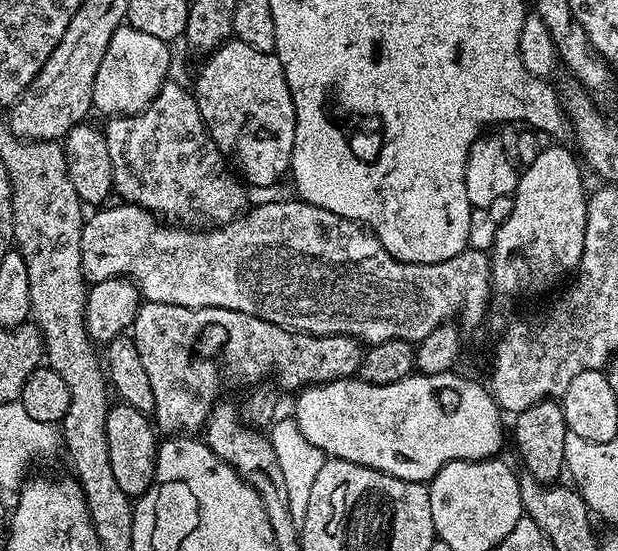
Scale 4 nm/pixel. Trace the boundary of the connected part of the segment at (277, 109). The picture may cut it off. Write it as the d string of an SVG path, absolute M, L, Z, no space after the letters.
M236 42L233 47L229 54L207 55L208 63L201 68L194 85L196 103L208 135L235 163L243 181L248 186L272 185L292 168L296 127L294 100L275 53L258 52L258 48L250 48L245 42Z

